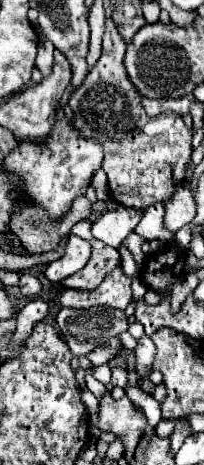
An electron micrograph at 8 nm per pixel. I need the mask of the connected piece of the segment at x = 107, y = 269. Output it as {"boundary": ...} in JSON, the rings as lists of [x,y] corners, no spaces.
{"boundary":[[[82,220],[72,228],[74,234],[78,234],[80,238],[86,238],[92,244],[92,258],[80,272],[76,272],[64,280],[66,288],[94,290],[102,282],[102,278],[106,278],[106,274],[110,274],[116,266],[120,266],[118,250],[104,244],[102,240],[96,240],[92,236],[90,228],[92,228],[92,224],[88,220]]]}

